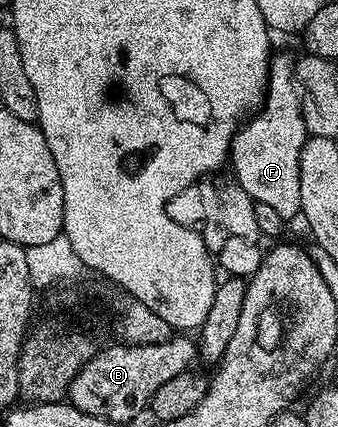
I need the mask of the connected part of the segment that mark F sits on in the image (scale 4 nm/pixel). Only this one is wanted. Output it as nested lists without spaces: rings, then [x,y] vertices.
[[[284,53],[277,57],[275,54],[268,62],[268,88],[264,91],[264,104],[241,124],[232,141],[231,172],[242,191],[246,191],[252,201],[274,207],[285,219],[298,215],[302,199],[300,151],[308,140],[310,135],[302,119],[293,58]]]

